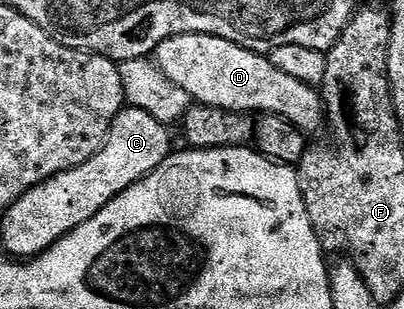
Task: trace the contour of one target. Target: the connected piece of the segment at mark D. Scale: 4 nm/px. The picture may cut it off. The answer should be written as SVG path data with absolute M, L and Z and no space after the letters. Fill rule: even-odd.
M178 35L159 44L153 53L153 62L161 74L173 81L173 85L185 89L196 104L240 113L255 111L279 115L308 137L314 136L314 131L324 130L322 94L316 88L297 81L297 77L281 73L266 54L246 51L221 37Z

